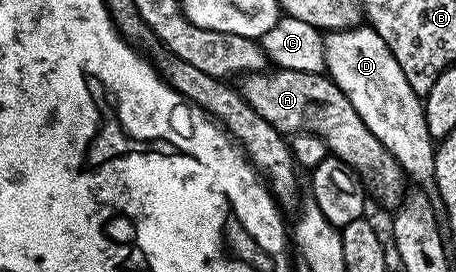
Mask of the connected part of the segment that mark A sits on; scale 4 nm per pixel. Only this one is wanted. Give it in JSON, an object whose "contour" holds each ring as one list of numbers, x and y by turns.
{"contour":[[283,69,270,72,261,71,242,77,239,89,247,104,251,104,251,108,255,108,255,112,259,112,267,124,283,135,292,136,300,132,319,136,325,141,330,155,347,163,372,197,374,194,383,205,391,208,401,206,407,197,406,174,391,152,371,134,352,107,351,100,334,81,324,73]]}

